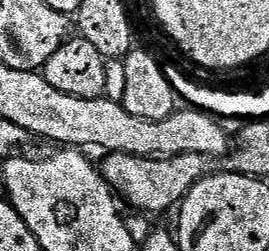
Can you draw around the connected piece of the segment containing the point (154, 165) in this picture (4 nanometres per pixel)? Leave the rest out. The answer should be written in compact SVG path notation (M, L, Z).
M109 153L102 162L104 181L112 187L121 199L124 198L136 212L147 212L149 215L160 214L163 210L179 207L190 188L200 178L210 173L209 155L175 154L173 158L139 158L133 154Z

